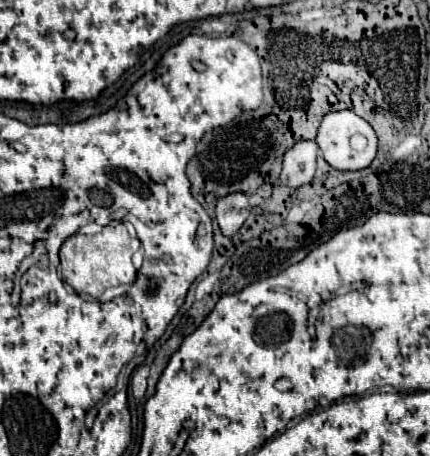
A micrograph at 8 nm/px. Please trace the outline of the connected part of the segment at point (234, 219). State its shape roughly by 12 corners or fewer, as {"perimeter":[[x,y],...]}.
{"perimeter":[[231,193],[217,203],[223,235],[235,235],[249,217],[245,193]]}

